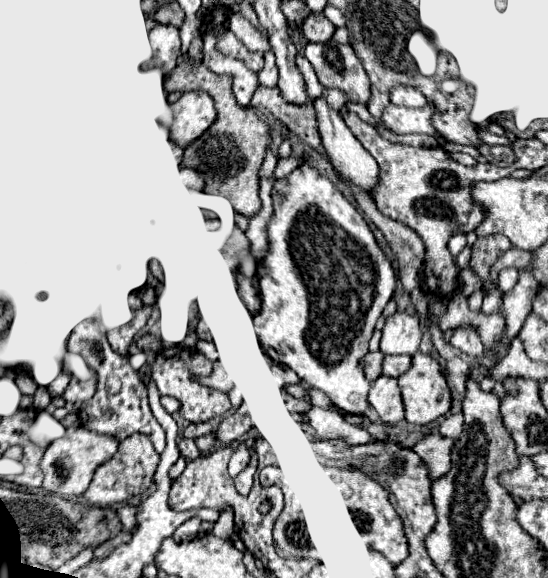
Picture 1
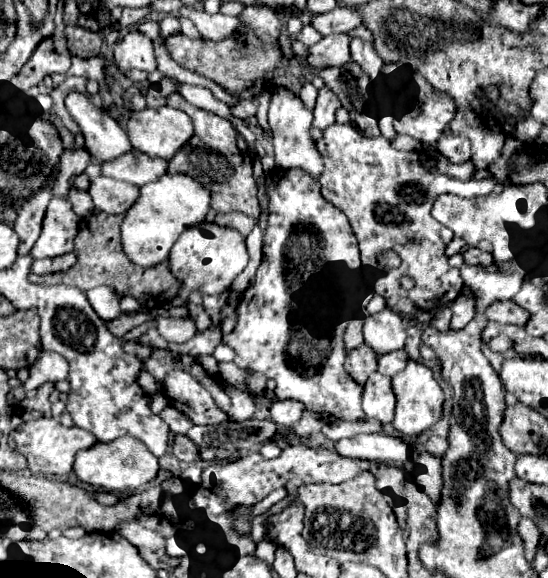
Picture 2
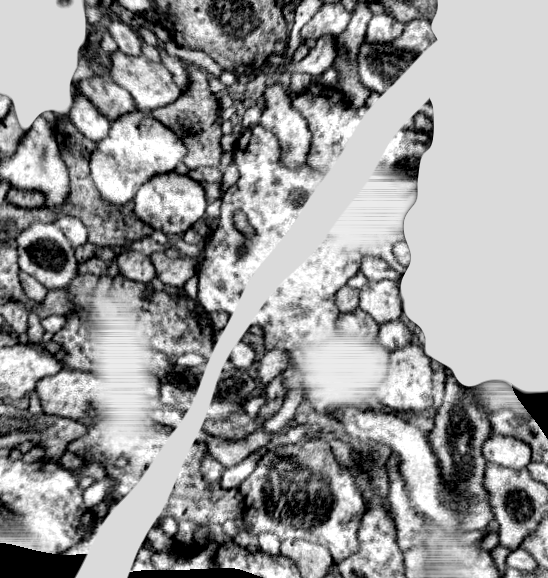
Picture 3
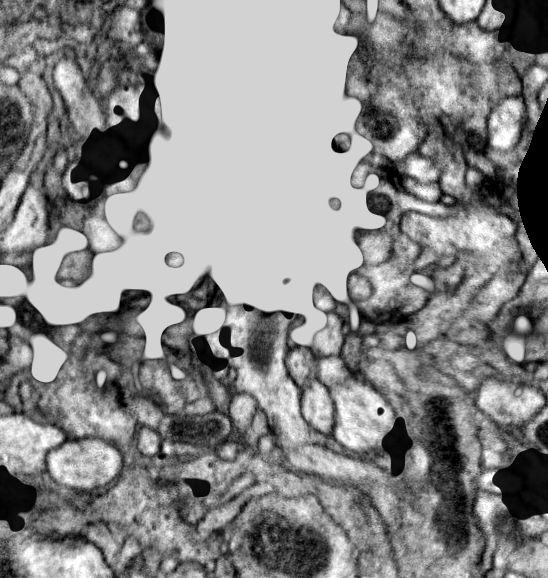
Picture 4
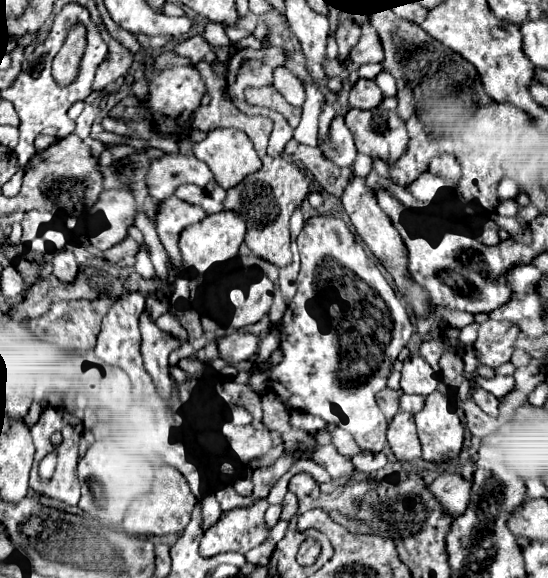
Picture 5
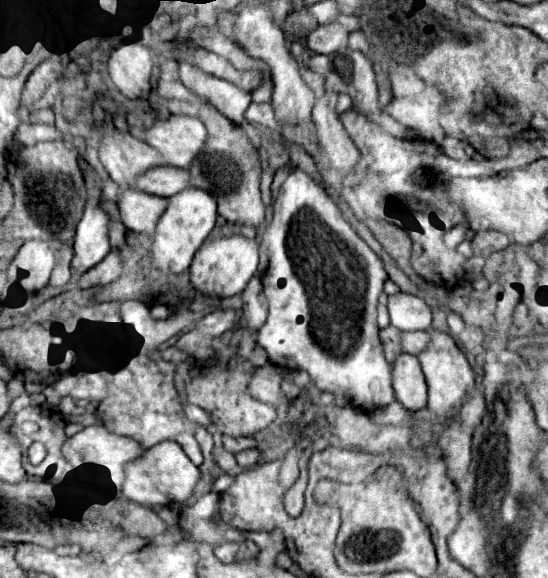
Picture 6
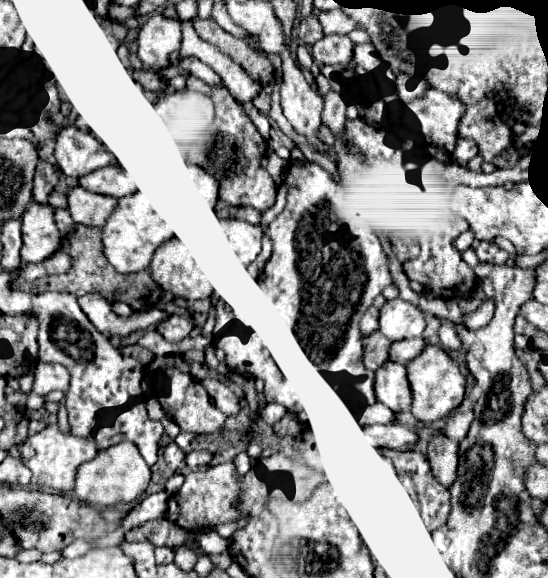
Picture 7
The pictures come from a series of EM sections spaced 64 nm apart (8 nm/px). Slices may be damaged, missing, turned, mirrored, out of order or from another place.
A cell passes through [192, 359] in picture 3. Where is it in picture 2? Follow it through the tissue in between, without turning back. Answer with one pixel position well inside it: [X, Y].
[244, 406]

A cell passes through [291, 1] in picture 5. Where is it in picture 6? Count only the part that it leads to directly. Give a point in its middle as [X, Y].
[292, 102]

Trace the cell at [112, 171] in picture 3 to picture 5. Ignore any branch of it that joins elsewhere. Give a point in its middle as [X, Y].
[210, 243]

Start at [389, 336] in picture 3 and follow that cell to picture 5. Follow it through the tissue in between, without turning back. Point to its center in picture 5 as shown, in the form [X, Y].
[409, 403]

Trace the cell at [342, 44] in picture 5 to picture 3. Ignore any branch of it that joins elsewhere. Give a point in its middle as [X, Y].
[239, 26]

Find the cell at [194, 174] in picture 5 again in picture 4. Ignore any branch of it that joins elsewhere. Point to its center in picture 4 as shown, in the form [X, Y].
[71, 82]

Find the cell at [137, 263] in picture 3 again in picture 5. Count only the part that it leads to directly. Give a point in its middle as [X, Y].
[236, 347]

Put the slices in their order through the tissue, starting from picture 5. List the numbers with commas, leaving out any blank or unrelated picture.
5, 1, 6, 7, 2, 4, 3

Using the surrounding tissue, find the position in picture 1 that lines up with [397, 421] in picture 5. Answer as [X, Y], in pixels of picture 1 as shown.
[377, 383]

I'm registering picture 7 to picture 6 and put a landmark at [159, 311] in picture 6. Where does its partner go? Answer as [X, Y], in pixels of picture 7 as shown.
[122, 307]

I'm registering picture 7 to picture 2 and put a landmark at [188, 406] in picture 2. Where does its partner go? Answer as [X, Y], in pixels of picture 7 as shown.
[182, 408]

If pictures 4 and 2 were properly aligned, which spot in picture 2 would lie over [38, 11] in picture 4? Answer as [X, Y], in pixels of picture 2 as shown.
[44, 44]

